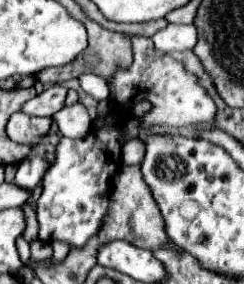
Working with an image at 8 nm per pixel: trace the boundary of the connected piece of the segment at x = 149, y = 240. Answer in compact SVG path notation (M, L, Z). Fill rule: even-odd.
M122 167L120 173L116 175L116 185L114 185L116 193L112 193L112 209L104 221L106 225L106 241L112 239L126 239L136 247L142 249L162 249L162 247L170 247L170 249L180 249L176 243L172 243L172 239L166 235L164 229L164 219L162 213L148 189L148 185L144 185L140 167Z

